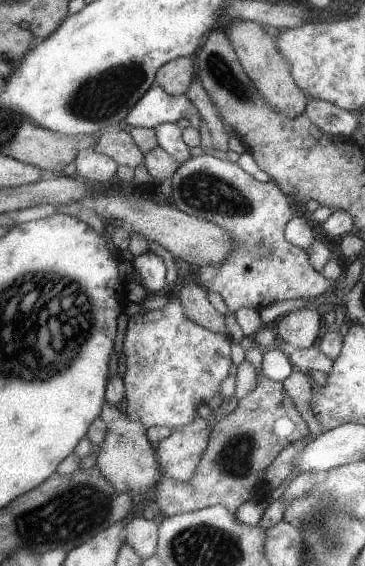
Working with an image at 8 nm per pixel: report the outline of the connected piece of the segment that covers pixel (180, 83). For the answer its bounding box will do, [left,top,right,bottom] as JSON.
[155,57,197,95]

